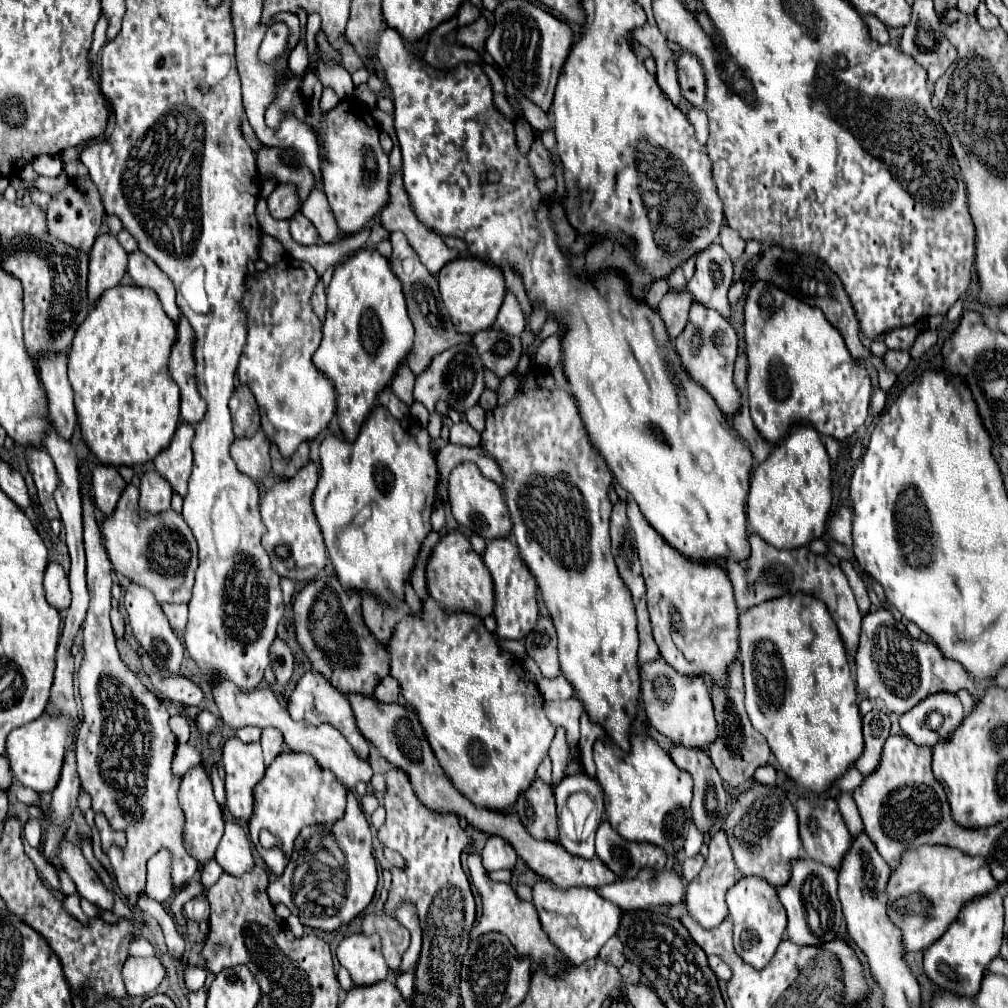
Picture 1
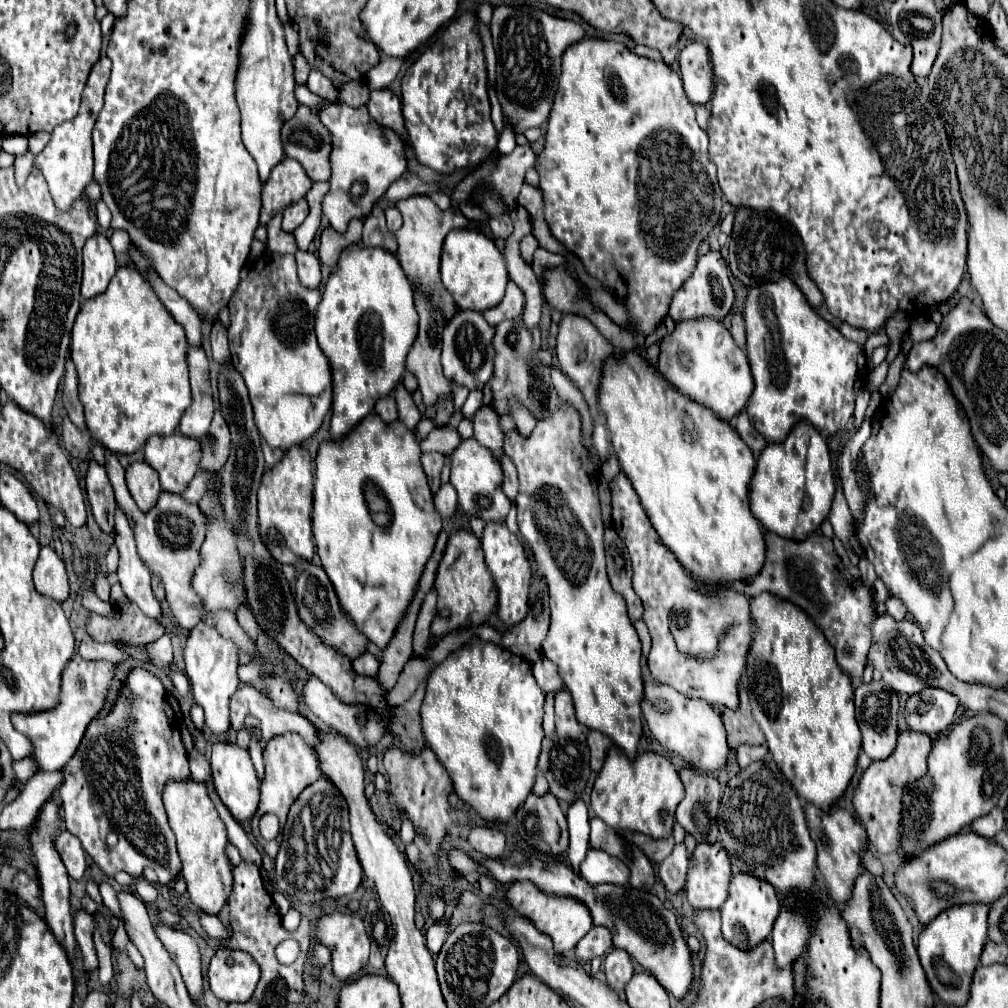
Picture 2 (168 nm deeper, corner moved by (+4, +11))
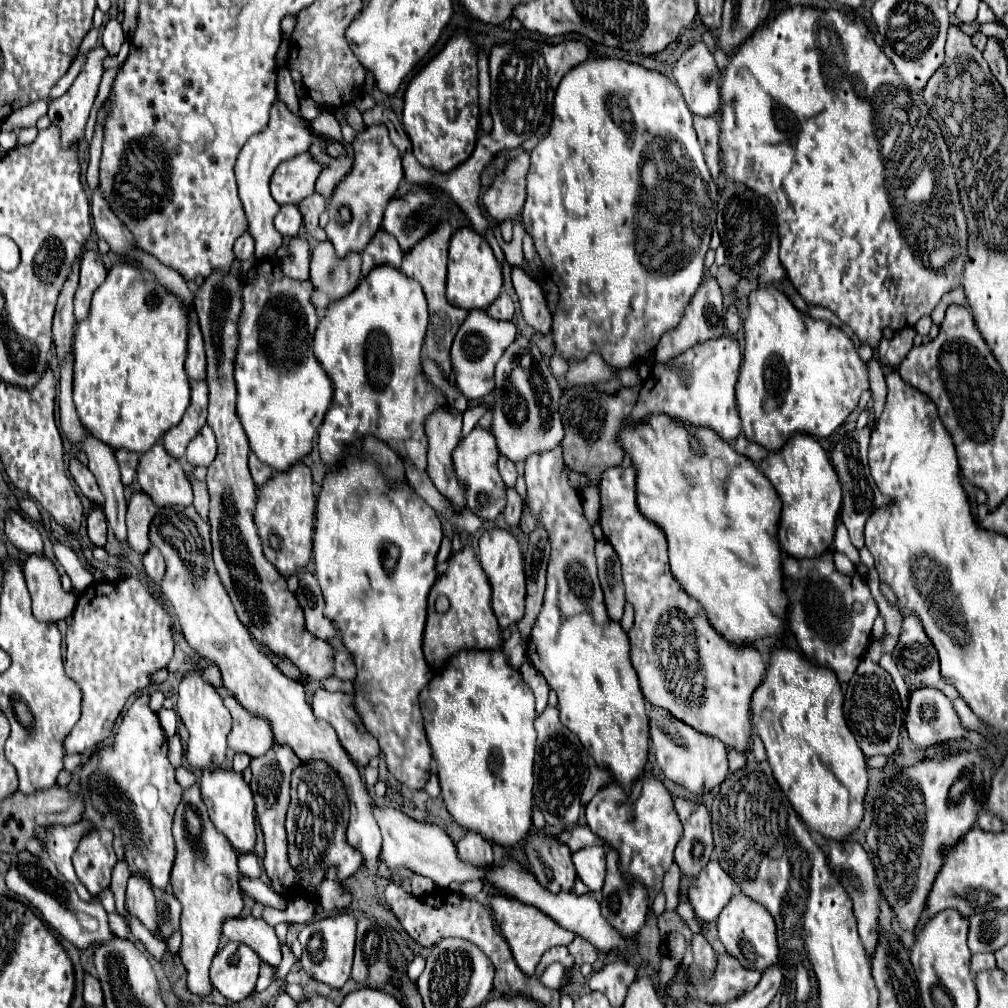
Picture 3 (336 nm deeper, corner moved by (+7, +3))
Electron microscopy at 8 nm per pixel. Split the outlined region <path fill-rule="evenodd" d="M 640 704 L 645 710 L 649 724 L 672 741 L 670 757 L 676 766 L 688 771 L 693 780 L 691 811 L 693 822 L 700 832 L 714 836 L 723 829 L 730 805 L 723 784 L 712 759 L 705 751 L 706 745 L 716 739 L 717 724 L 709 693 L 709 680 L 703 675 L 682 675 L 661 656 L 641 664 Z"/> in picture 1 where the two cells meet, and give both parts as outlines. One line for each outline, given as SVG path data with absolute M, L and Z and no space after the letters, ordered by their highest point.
M661 656L644 664L641 664L641 696L640 704L645 710L649 724L658 732L672 741L672 744L683 743L686 747L705 748L708 743L716 739L717 724L713 710L713 703L709 693L709 680L703 675L682 675Z
M677 743L670 747L670 757L676 766L688 771L693 780L693 796L691 799L691 811L693 822L700 832L709 833L714 836L719 829L723 829L723 822L728 816L730 805L727 800L725 784L723 784L712 759L708 756L705 749L698 747L686 747L686 744Z

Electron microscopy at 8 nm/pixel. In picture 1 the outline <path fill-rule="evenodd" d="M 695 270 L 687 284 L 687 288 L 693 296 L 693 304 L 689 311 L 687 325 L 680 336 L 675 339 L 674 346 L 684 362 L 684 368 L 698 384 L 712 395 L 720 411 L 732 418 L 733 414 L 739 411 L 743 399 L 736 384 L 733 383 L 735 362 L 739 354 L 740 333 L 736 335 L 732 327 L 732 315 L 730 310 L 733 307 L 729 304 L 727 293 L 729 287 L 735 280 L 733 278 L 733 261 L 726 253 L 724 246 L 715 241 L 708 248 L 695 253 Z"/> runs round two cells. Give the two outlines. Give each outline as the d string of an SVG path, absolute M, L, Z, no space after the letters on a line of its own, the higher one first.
M715 241L708 248L695 253L695 270L687 284L693 296L693 302L710 307L726 318L732 317L727 293L735 280L733 278L733 261L726 253L724 246Z
M695 302L689 311L688 322L684 331L674 341L676 351L680 354L686 371L698 384L703 385L704 389L708 390L720 411L728 418L732 418L733 414L739 411L743 401L741 393L736 384L733 383L741 335L740 333L736 335L731 321L732 319L723 317L718 311Z

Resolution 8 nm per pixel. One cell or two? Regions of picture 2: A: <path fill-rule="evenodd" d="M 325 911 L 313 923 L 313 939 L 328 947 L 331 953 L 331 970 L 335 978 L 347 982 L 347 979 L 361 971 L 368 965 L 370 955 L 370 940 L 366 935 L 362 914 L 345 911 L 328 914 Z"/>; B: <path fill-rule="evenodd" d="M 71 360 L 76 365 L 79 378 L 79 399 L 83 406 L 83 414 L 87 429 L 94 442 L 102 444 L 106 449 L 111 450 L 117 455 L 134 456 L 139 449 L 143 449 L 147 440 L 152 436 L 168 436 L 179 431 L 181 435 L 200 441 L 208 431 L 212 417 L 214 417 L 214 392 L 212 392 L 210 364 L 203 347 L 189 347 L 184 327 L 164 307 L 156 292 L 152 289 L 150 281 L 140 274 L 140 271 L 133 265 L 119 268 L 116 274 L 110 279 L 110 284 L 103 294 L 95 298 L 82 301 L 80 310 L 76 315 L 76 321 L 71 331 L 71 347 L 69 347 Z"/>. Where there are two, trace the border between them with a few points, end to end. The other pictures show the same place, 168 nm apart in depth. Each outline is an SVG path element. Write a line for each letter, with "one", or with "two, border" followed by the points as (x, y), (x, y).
A: one
B: two, border (189, 347), (186, 353), (186, 369), (190, 386), (190, 402), (179, 418), (177, 430)

